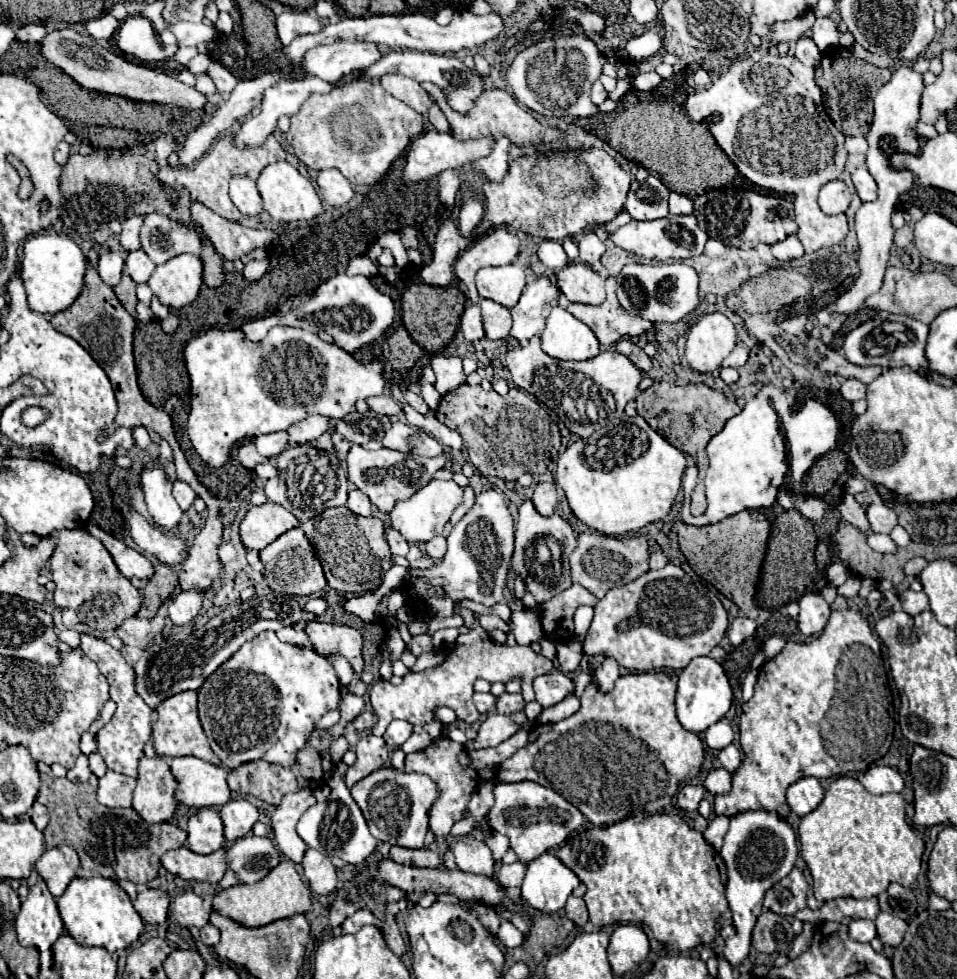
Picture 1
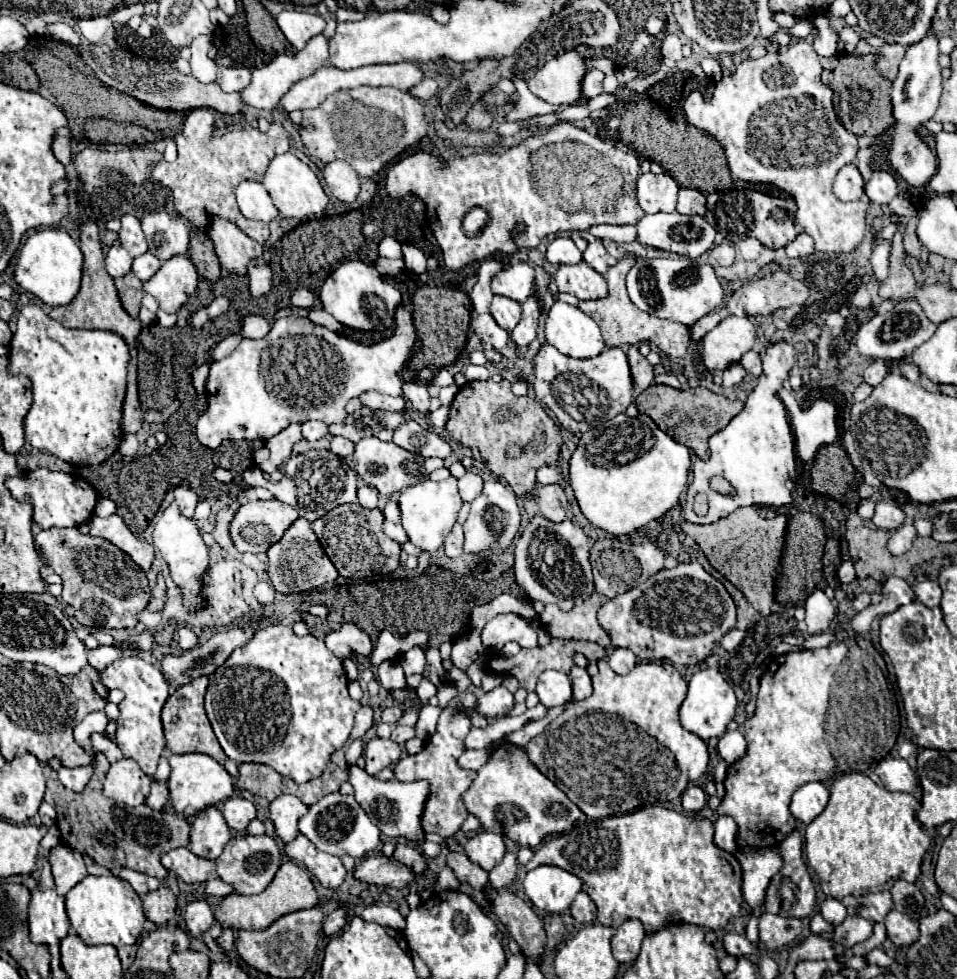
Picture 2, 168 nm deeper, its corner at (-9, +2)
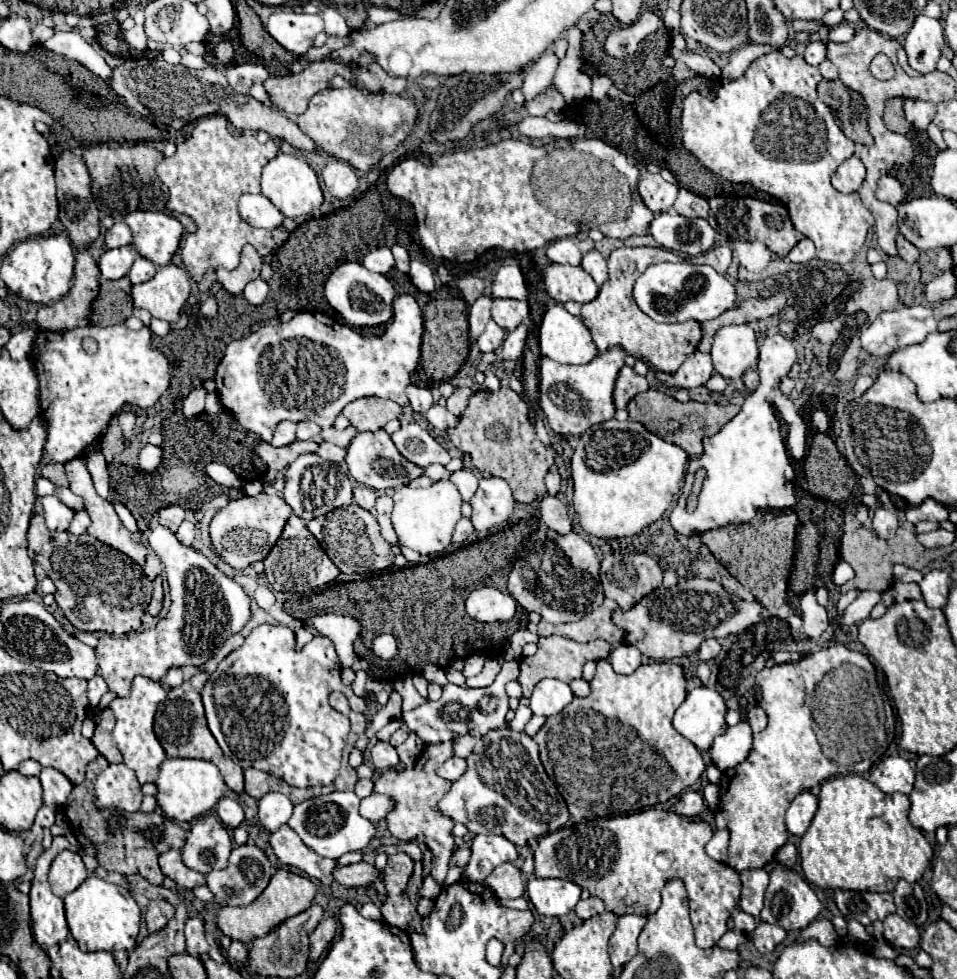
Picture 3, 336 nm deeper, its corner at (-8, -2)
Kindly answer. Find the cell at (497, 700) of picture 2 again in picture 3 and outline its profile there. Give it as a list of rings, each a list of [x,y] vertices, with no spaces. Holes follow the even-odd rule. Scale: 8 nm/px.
[[[504,661],[502,671],[498,673],[498,677],[494,679],[492,685],[482,687],[482,689],[468,689],[468,687],[458,687],[454,683],[446,683],[442,687],[442,697],[438,701],[426,701],[420,707],[408,711],[401,716],[402,721],[406,723],[406,727],[416,733],[416,741],[418,747],[426,747],[426,745],[434,745],[434,743],[442,743],[450,737],[456,735],[474,735],[474,737],[482,737],[492,729],[500,729],[506,727],[506,711],[508,711],[508,695],[504,691],[504,685],[510,679],[518,679],[518,663],[516,661]]]

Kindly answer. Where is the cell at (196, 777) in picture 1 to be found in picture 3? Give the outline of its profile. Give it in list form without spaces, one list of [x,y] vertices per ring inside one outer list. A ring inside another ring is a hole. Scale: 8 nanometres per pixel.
[[[166,759],[160,765],[156,787],[158,787],[156,801],[158,801],[160,809],[164,811],[164,815],[168,819],[184,823],[184,821],[192,821],[192,819],[202,817],[204,813],[208,813],[218,803],[218,799],[222,797],[226,783],[224,783],[218,767],[210,761],[202,761],[202,759]]]

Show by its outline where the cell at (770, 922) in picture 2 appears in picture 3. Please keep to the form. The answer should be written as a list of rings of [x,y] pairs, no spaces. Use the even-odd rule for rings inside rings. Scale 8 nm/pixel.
[[[758,923],[758,927],[752,933],[754,947],[760,953],[772,953],[784,939],[786,939],[786,931],[770,923]]]

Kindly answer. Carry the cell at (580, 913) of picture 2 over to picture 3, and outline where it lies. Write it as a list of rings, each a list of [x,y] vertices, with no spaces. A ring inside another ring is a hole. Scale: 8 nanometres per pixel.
[[[588,897],[588,899],[580,899],[580,903],[576,905],[576,915],[580,919],[590,919],[592,915],[600,915],[604,913],[604,901],[600,897]]]

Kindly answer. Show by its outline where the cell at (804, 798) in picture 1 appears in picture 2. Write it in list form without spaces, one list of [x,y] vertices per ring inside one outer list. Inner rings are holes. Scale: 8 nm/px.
[[[811,781],[801,785],[791,799],[791,813],[795,819],[803,823],[811,823],[817,815],[823,813],[829,801],[829,791],[825,789],[823,783]]]

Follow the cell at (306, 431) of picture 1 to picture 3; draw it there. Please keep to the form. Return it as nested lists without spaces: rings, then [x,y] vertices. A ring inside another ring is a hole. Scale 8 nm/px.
[[[300,421],[296,429],[296,439],[312,439],[320,433],[320,427],[314,421]]]

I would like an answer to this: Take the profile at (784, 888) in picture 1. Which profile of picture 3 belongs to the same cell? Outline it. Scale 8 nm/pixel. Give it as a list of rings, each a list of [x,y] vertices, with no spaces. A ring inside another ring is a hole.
[[[778,865],[772,873],[770,873],[770,885],[766,889],[766,897],[764,897],[764,909],[760,913],[760,919],[772,925],[780,925],[786,931],[802,931],[806,929],[822,911],[822,903],[816,897],[816,893],[812,891],[810,883],[800,877],[798,873],[786,869],[784,865]]]

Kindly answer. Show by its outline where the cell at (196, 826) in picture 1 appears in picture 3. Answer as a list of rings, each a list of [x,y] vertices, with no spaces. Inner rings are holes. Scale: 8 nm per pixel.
[[[204,815],[188,831],[186,845],[182,847],[182,861],[186,867],[206,875],[212,869],[224,869],[228,865],[230,851],[232,851],[232,837],[230,837],[228,829],[220,823],[220,819],[216,815]]]

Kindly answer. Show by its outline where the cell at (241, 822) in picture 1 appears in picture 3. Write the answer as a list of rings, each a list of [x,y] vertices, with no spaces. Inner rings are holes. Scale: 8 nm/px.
[[[222,797],[216,805],[216,813],[220,817],[220,821],[224,823],[224,827],[230,827],[230,829],[236,829],[242,821],[244,821],[244,811],[240,807],[238,801],[234,799],[228,799],[228,797]]]

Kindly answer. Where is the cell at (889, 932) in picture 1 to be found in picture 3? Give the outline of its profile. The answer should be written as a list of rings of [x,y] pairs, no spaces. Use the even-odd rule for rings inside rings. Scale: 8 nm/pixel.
[[[896,913],[888,915],[884,919],[884,937],[896,949],[914,949],[920,943],[920,933],[918,933],[916,925],[904,921]]]

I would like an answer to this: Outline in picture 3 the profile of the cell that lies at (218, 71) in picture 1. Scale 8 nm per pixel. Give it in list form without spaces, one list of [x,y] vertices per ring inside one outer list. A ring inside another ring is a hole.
[[[244,63],[244,65],[232,65],[228,67],[226,71],[226,77],[232,85],[232,89],[236,93],[248,93],[250,85],[254,83],[264,83],[270,73],[264,65],[250,65],[250,63]]]

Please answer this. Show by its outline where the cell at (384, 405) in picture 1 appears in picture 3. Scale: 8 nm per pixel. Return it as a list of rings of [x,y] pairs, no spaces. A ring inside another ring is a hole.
[[[364,397],[348,403],[342,409],[342,415],[350,421],[356,431],[378,431],[388,421],[396,419],[402,413],[402,407],[388,399]]]

